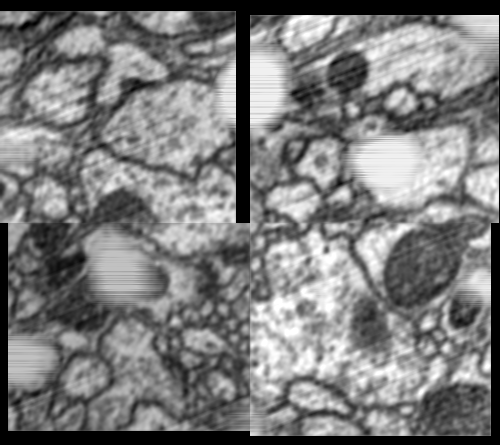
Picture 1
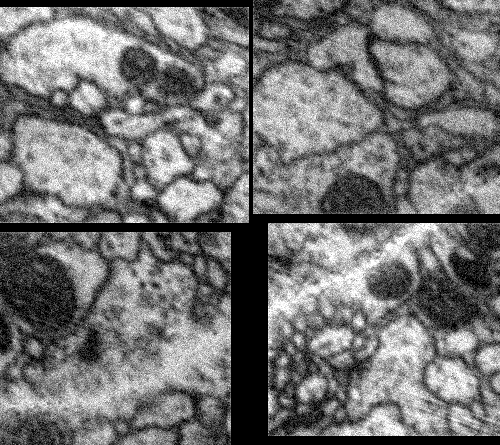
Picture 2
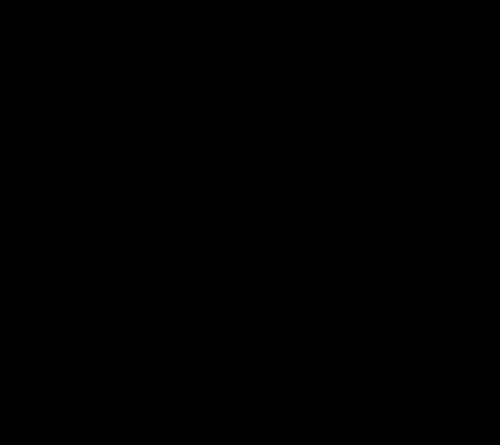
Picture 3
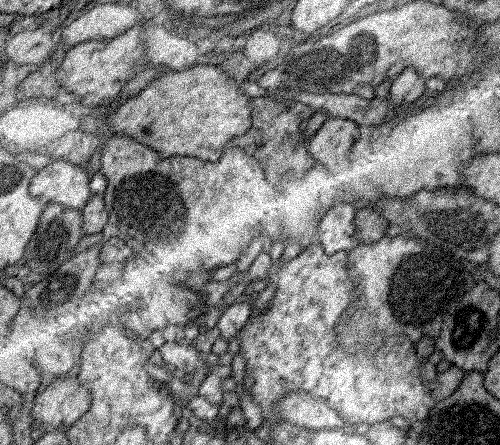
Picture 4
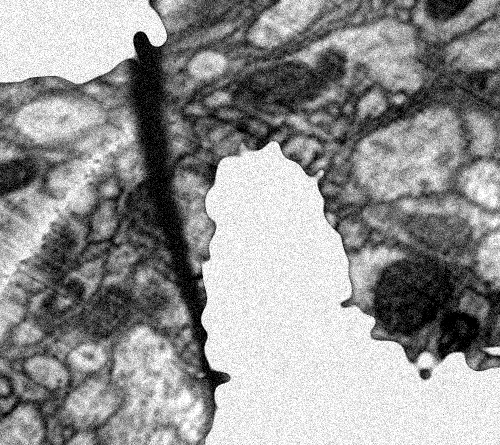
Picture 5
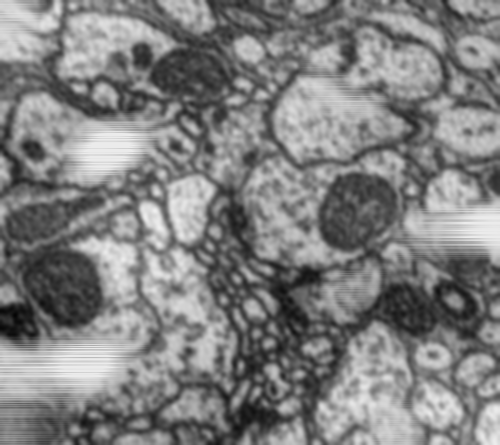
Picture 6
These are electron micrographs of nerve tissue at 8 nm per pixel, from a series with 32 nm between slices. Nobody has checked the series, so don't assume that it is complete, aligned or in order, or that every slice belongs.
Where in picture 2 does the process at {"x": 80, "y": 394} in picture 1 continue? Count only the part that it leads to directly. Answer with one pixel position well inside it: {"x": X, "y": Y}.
{"x": 449, "y": 377}

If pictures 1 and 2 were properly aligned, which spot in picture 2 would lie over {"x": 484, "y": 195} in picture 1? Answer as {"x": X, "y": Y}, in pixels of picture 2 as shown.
{"x": 2, "y": 191}

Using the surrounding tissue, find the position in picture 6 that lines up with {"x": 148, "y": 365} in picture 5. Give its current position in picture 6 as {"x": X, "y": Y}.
{"x": 374, "y": 364}

